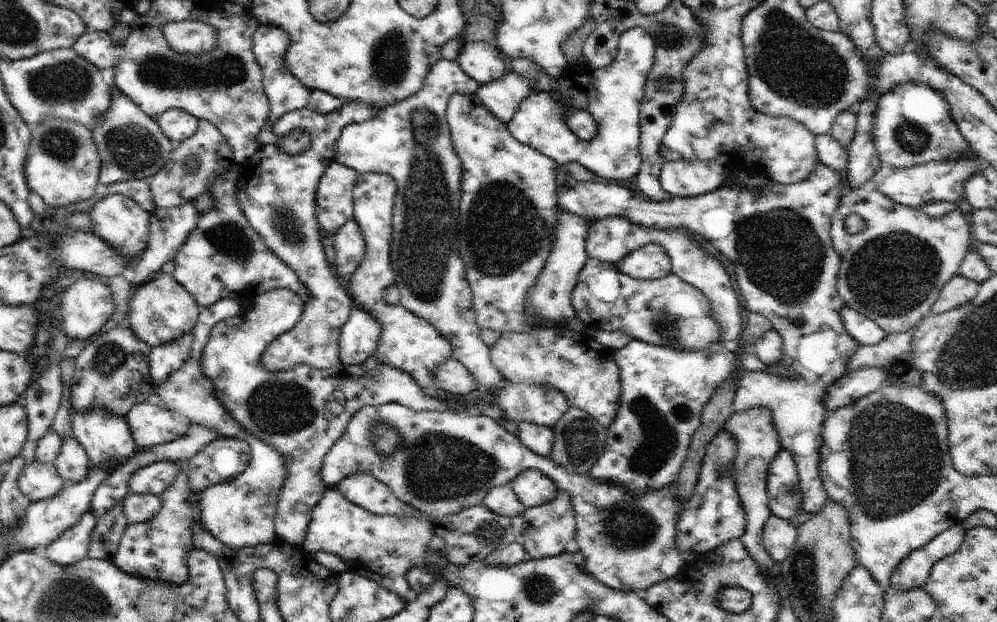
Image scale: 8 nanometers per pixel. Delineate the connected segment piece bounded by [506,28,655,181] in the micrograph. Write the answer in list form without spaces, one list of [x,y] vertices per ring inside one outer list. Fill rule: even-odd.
[[[635,28],[623,33],[620,39],[620,49],[616,59],[602,69],[591,68],[586,61],[570,65],[570,67],[558,78],[555,78],[561,88],[558,93],[531,93],[521,106],[518,113],[506,125],[506,130],[517,139],[518,142],[530,146],[538,153],[552,158],[558,166],[570,165],[573,162],[580,163],[594,175],[609,181],[628,180],[638,175],[641,166],[639,152],[640,116],[642,100],[644,97],[645,83],[651,67],[654,65],[655,43],[646,30]],[[570,107],[579,107],[592,114],[598,124],[597,134],[593,140],[580,141],[565,124],[565,114]]]

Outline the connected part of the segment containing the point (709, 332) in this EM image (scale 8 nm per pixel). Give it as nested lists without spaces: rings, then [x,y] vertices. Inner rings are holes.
[[[589,259],[578,274],[576,287],[571,293],[571,304],[576,316],[582,320],[590,332],[598,329],[609,332],[617,331],[652,345],[691,351],[704,351],[717,341],[726,343],[721,338],[720,326],[710,317],[710,304],[705,295],[672,272],[665,278],[652,281],[634,279],[619,272],[614,264],[599,259]]]

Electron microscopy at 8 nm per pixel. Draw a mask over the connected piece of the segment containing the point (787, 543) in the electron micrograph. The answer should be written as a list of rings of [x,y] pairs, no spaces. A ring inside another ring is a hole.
[[[771,515],[763,529],[764,549],[772,561],[783,562],[792,551],[797,540],[797,528],[789,520]]]

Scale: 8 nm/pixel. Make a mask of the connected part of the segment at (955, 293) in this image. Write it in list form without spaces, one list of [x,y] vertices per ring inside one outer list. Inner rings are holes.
[[[955,275],[940,292],[938,300],[929,315],[943,314],[950,310],[959,308],[964,304],[969,304],[979,290],[979,284],[965,277]]]

